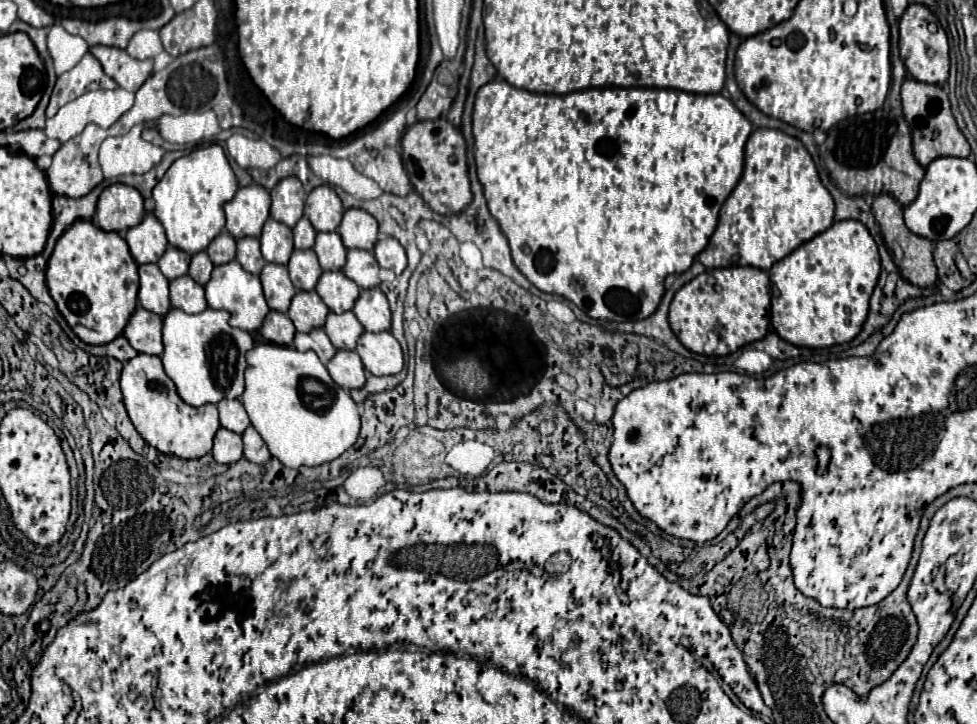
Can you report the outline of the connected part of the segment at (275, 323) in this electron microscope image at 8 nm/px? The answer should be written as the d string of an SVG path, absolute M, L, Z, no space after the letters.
M270 312L260 328L260 334L274 344L280 346L292 346L292 340L296 336L296 328L292 324L292 320L282 314L282 312Z

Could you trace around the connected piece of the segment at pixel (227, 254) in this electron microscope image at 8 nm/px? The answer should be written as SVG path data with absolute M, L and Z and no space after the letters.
M222 232L220 236L216 236L210 242L206 252L208 252L214 266L228 264L228 262L232 262L236 258L236 240L228 232Z

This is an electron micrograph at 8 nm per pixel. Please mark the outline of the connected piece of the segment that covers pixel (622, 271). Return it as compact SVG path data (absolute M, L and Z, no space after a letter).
M494 78L492 82L488 82L486 86L482 86L476 94L476 104L474 104L474 138L476 138L476 164L478 164L478 180L484 186L484 196L488 202L488 210L490 214L496 218L500 230L504 232L504 236L508 238L510 250L512 250L512 260L516 264L516 268L542 292L548 294L560 294L566 300L574 302L578 308L582 308L590 318L596 320L610 320L610 322L636 322L636 320L644 320L648 316L652 316L664 296L664 280L668 274L682 274L686 272L694 258L708 246L708 240L712 236L712 232L716 230L718 224L718 212L720 206L724 204L724 200L730 196L732 188L738 184L740 176L742 176L742 168L744 168L744 146L748 142L748 136L752 134L752 124L742 116L742 112L736 110L736 106L732 104L732 100L728 100L722 94L708 94L708 96L700 96L700 94L688 94L688 92L680 92L680 90L660 90L660 88L588 88L588 90L578 90L578 92L570 92L564 96L556 96L556 94L534 94L522 88L514 88L510 86L506 80L502 78Z

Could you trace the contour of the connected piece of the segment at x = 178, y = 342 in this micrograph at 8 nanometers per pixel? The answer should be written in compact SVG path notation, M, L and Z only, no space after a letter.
M172 308L164 316L164 354L162 364L168 378L176 384L178 396L200 408L204 404L218 404L220 400L236 400L244 392L246 352L254 348L252 336L240 328L228 324L228 312L206 308L200 314L186 314Z

